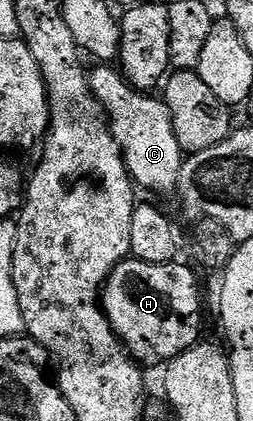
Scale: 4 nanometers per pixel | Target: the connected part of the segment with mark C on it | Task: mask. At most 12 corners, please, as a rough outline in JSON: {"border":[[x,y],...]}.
{"border":[[92,67],[132,181],[174,193],[185,153],[167,105]]}

